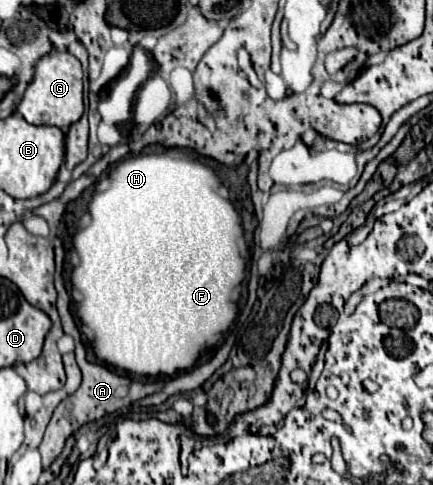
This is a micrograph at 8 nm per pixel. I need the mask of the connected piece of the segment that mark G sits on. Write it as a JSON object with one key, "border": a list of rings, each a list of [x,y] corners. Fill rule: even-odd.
{"border":[[[53,51],[47,57],[39,59],[35,79],[25,89],[25,95],[17,107],[23,119],[31,125],[55,125],[69,127],[79,121],[83,115],[83,69],[81,61],[69,51]]]}

